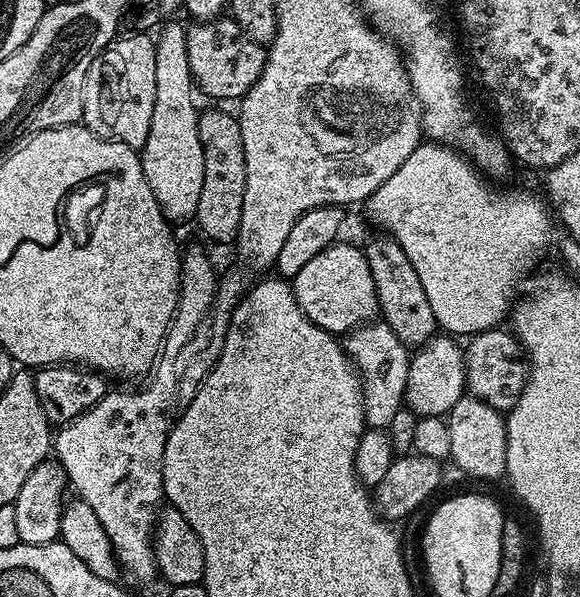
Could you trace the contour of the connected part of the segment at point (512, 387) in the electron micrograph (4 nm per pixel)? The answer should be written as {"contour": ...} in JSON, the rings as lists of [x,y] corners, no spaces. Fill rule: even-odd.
{"contour":[[[505,328],[484,330],[472,335],[464,343],[463,349],[465,351],[466,391],[472,397],[486,402],[491,408],[502,412],[512,410],[529,378],[529,364],[516,334]]]}

